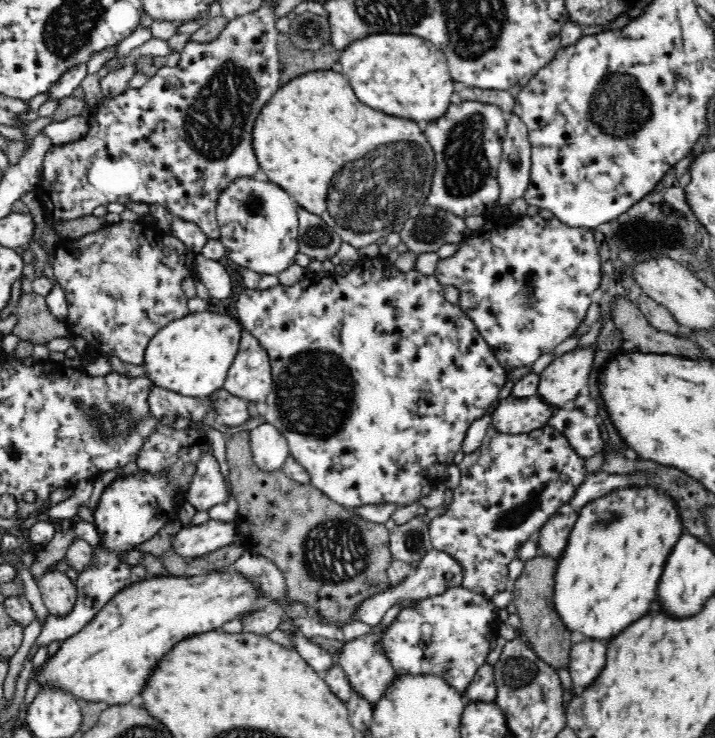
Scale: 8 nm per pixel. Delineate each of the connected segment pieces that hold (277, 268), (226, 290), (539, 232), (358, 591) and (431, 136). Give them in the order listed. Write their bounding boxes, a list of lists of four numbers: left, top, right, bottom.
[[218,178,301,276],[197,254,232,300],[434,215,601,370],[225,430,393,627],[424,101,507,219]]

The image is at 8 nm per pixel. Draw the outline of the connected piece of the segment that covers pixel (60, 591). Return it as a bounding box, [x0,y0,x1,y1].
[37,569,77,614]

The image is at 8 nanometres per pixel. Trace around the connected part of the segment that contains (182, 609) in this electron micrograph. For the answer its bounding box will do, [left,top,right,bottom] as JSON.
[32,572,259,707]

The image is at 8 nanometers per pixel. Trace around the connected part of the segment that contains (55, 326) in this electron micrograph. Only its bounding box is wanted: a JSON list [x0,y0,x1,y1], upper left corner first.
[13,292,67,344]

